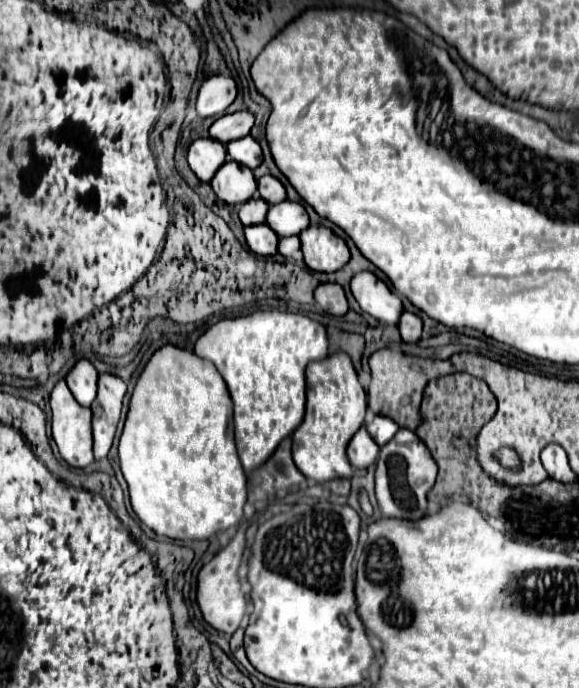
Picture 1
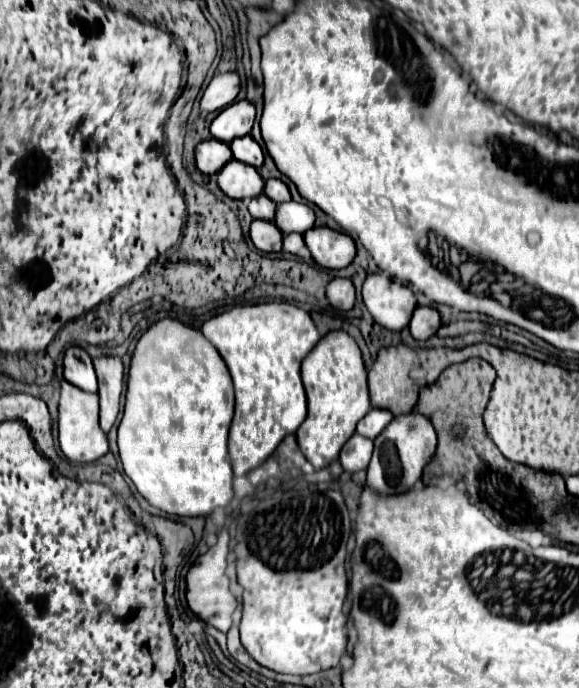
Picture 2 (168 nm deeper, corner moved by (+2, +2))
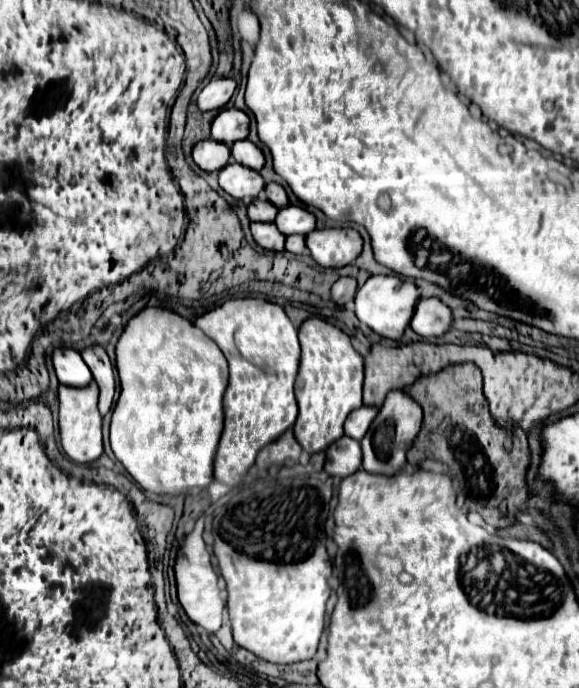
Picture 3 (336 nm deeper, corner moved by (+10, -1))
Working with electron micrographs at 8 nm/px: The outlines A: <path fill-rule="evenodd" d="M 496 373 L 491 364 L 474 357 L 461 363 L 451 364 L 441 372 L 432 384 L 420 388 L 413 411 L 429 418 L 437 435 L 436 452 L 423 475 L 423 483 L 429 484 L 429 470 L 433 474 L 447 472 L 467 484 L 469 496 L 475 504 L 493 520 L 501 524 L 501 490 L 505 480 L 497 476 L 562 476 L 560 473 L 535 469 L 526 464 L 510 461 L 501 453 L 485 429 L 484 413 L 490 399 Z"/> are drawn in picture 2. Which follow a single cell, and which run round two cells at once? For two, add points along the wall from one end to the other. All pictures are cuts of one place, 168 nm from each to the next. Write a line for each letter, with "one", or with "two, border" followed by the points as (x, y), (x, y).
A: one

